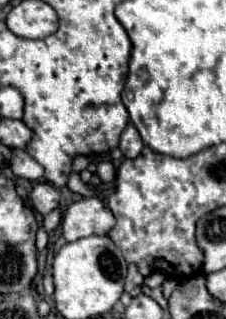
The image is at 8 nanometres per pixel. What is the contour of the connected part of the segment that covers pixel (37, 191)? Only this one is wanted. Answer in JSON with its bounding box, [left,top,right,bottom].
[30,181,60,215]

